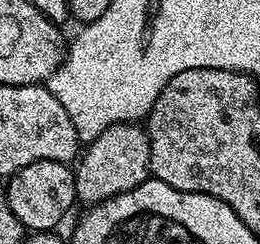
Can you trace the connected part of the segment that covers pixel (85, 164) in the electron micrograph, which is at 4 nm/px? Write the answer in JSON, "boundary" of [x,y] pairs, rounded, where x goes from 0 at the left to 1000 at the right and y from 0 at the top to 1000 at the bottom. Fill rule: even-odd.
{"boundary":[[[519,500],[485,508],[438,508],[400,533],[369,574],[346,578],[315,611],[300,643],[288,709],[288,799],[308,824],[323,820],[323,840],[346,844],[388,820],[419,820],[465,787],[492,787],[527,762],[542,762],[581,721],[573,680],[573,566],[562,520]]]}

